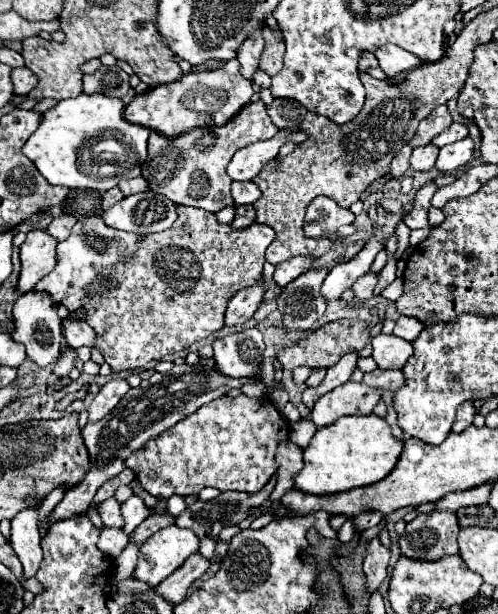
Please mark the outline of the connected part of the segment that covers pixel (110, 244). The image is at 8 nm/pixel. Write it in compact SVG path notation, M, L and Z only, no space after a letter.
M99 215L83 217L73 227L71 235L57 245L57 265L47 277L43 277L35 285L35 289L49 293L55 303L65 305L69 311L79 311L83 307L83 299L89 295L87 293L89 283L103 275L103 269L107 269L107 263L131 261L135 251L139 249L141 241L143 241L143 235L113 229L113 227L105 225L103 217L99 217Z

